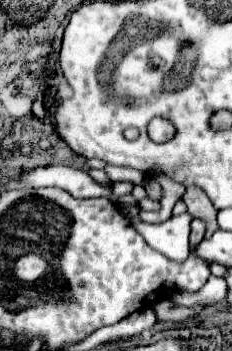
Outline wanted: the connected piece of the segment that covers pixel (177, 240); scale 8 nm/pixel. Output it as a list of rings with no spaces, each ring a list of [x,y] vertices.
[[[119,202],[119,212],[129,224],[145,238],[145,242],[167,256],[173,262],[185,262],[189,256],[189,236],[191,214],[185,212],[181,216],[171,216],[167,222],[149,224],[139,218],[137,204],[123,204]]]

